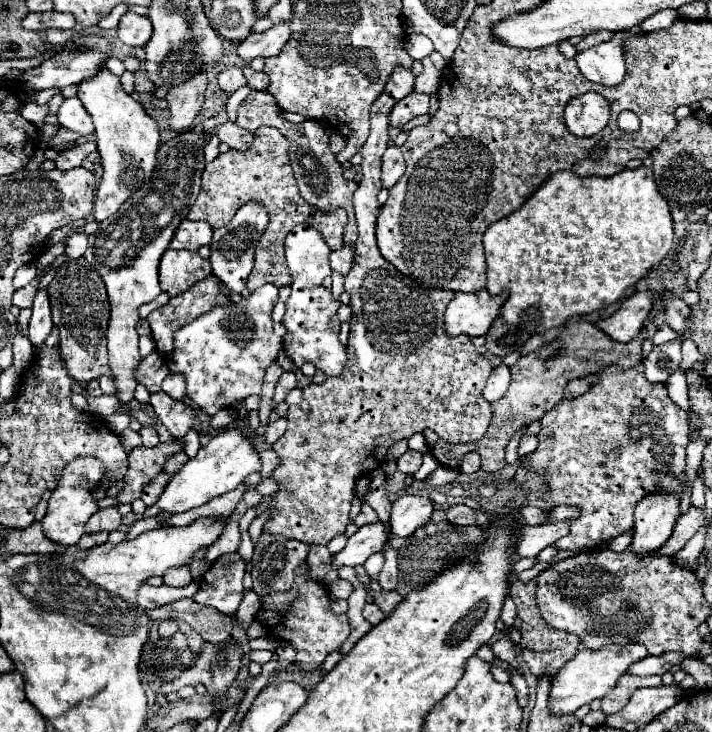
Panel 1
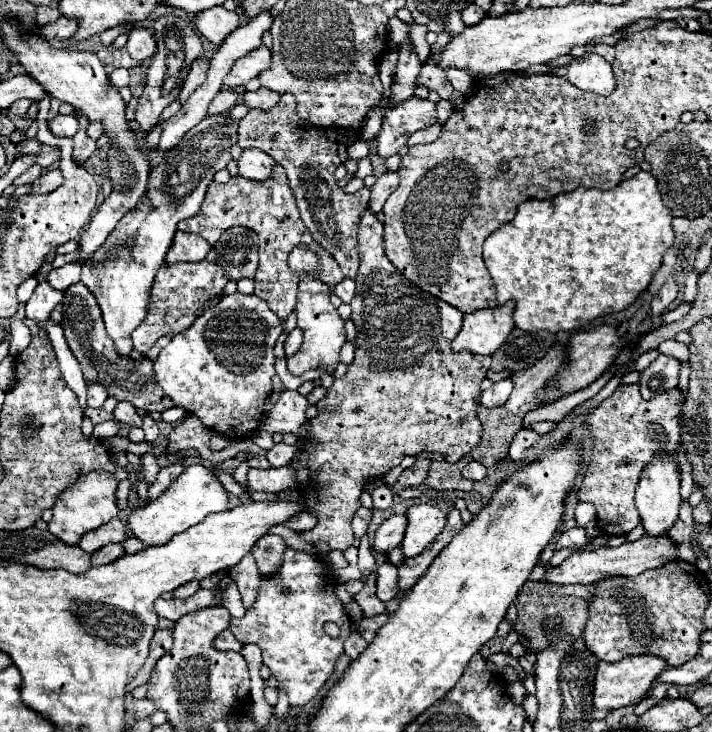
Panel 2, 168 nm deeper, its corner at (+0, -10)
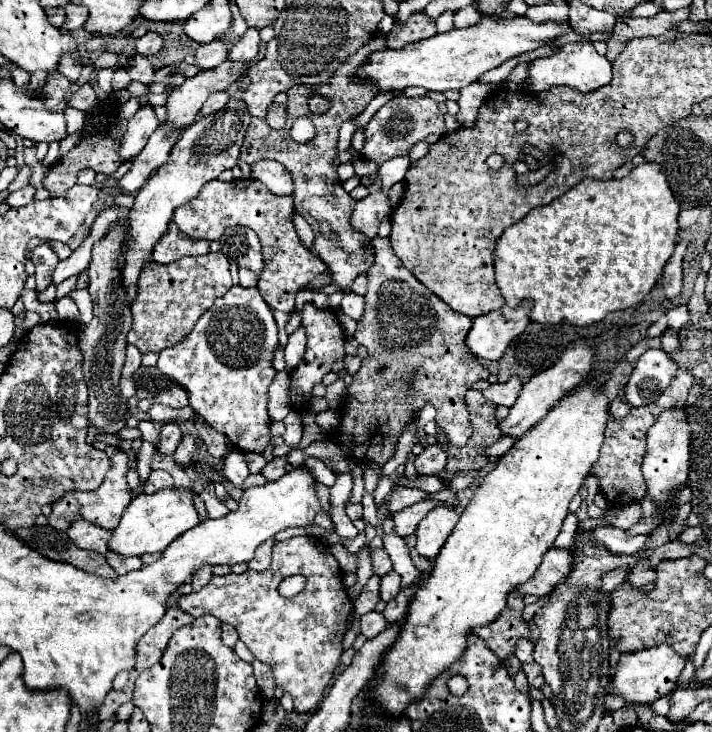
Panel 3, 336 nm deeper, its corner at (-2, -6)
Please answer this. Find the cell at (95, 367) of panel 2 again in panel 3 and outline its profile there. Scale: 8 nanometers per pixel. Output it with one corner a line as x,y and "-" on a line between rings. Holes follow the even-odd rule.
141,366
133,378
137,384
137,398
141,400
147,398
153,404
167,404
171,408
185,408
189,404
187,390
179,388
173,380
167,380
167,376
163,376
155,366

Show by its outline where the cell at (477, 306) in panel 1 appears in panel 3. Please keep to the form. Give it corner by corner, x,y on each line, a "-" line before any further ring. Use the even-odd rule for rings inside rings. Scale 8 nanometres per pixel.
523,300
519,308
503,306
495,312
475,318
467,334
467,346
479,358
499,360
505,354
511,340
519,336
531,322
529,318
531,308
533,308
533,302

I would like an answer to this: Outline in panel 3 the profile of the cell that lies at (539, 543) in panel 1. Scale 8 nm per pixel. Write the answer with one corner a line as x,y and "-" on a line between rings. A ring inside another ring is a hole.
595,528
593,538
601,544
605,544
615,554
635,554
645,550
645,544
649,536
629,536
625,530
619,528

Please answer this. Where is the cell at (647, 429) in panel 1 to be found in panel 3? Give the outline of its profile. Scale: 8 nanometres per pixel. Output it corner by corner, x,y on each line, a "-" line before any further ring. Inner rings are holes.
679,368
671,386
653,404
647,404
647,406
641,406
641,408
631,408
629,414
623,420
609,418
609,424
607,424
607,430
605,430
605,442
601,446
599,460
593,464
593,472
599,476
599,490
607,498
607,502
611,502
611,506
615,506
615,504
623,506
627,502
637,502
637,500
643,498
645,488
643,488
641,462
643,462
643,456
645,456
647,430
655,424
655,418
659,416
659,412
671,408
673,404
685,404
687,394
691,390
691,384
693,384
691,372

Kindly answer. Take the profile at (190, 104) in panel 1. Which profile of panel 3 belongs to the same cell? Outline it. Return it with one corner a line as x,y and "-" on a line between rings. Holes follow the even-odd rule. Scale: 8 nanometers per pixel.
221,38
207,42
207,44
199,44
195,52
195,60
203,70
217,68
221,62
227,60
227,44

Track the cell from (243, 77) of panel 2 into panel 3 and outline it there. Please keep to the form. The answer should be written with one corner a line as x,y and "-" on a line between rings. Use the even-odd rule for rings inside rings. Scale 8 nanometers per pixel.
225,60
217,68
203,70
197,76
187,78
179,88
171,90
167,96
167,104
165,104
167,136
175,130
187,128
189,124
197,122
197,118
199,118
197,114
199,114
203,102
207,100
207,96
217,90
225,90
227,86
237,82
247,68
249,68
247,62
239,64
239,62
-
231,68
235,68
237,74
231,74

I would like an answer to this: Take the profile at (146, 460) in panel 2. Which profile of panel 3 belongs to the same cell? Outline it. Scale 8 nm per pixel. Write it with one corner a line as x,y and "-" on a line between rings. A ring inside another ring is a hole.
153,470
147,484
143,486
143,492
145,494
153,494
153,492
159,492
163,488
173,488
173,478
169,472
165,470

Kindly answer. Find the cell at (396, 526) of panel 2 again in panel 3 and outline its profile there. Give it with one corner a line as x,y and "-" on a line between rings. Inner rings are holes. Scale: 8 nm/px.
421,500
421,502
417,502
417,504
413,504
413,506
397,512
397,514
393,516
393,520
395,520
395,532
397,532
399,536
409,536
409,534
413,534
415,528
419,526
419,522
421,522
421,520
427,516
427,512
429,512
431,508
435,508
435,506
453,506
453,508
455,508
455,506
459,506
459,500
449,500
449,502

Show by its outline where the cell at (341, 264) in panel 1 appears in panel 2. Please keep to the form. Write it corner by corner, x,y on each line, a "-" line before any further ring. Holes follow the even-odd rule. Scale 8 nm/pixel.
343,278
339,284
333,286
333,294
341,298
341,302
351,302
353,294
355,294
355,280

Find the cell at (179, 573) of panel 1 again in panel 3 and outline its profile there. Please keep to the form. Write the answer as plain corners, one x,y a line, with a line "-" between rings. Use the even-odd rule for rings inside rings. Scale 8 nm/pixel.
201,568
199,572
195,572
193,582
191,582
191,590
199,592
211,580
211,576
213,576
213,568

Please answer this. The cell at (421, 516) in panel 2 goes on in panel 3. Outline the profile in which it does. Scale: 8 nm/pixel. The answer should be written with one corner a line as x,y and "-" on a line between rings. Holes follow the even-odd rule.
433,508
419,524
415,536
417,536
417,546
415,550
425,556
425,558
435,558
453,532
455,524
459,520
459,514
455,508

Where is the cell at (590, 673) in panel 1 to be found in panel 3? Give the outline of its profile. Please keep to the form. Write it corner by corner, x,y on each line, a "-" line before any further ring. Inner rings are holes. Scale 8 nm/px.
661,644
655,648
645,648
639,652
623,654
617,666
617,674
611,682
615,694
621,694
627,702
635,704
653,704
655,700
671,694
677,686
679,674
685,668
687,658
679,656
669,644

